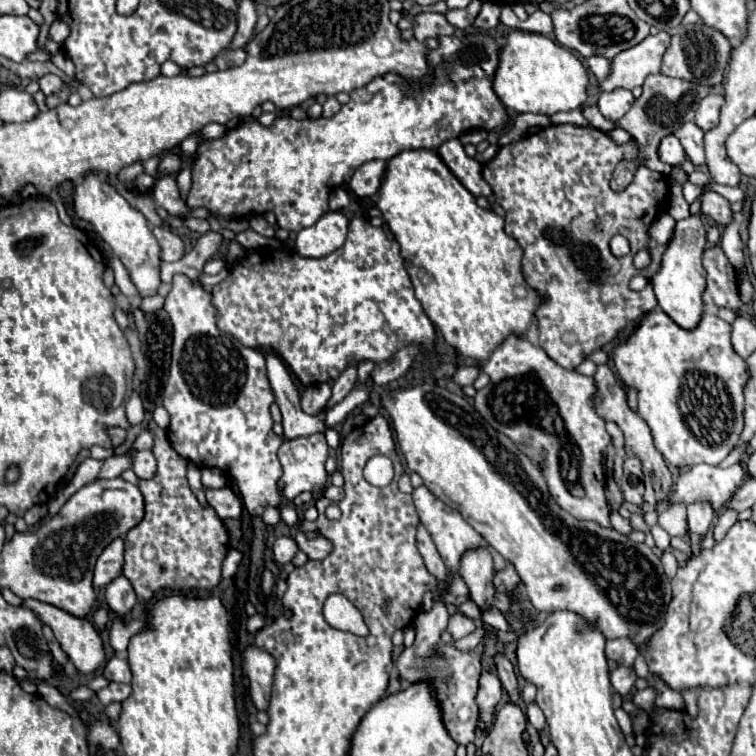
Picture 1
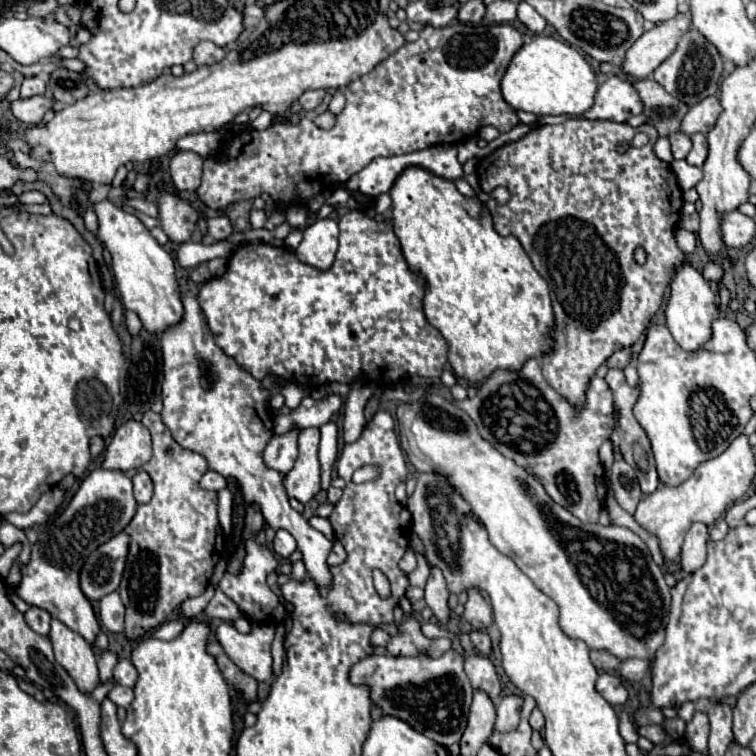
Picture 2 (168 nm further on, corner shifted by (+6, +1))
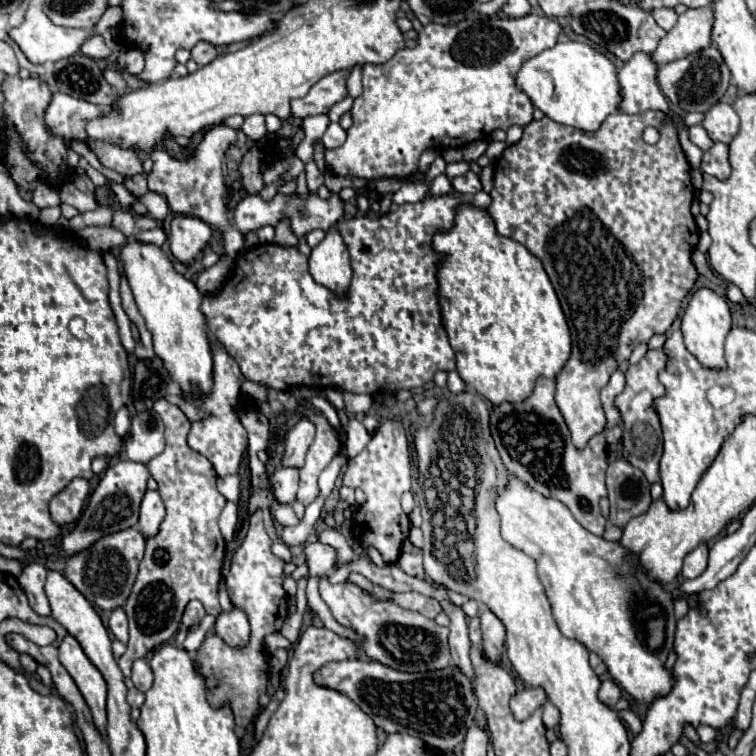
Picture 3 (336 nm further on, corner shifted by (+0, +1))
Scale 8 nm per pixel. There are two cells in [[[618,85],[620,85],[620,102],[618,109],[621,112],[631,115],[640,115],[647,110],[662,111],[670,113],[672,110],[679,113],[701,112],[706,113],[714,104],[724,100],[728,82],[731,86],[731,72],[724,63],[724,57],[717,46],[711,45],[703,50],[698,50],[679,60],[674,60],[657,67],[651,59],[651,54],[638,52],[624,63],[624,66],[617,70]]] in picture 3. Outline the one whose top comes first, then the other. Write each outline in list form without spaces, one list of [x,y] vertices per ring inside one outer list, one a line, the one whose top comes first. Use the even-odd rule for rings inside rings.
[[[711,45],[707,46],[707,48],[703,48],[703,50],[698,50],[693,54],[689,54],[684,58],[679,58],[679,60],[674,60],[672,62],[668,62],[666,64],[662,64],[662,66],[657,69],[657,82],[658,85],[663,92],[664,97],[669,100],[669,105],[672,110],[679,113],[690,113],[690,112],[701,112],[706,113],[707,110],[710,110],[714,104],[724,100],[726,96],[726,88],[728,88],[728,82],[731,86],[731,72],[724,63],[724,57],[718,50],[717,46]]]
[[[638,52],[617,70],[618,85],[620,85],[619,111],[631,115],[640,115],[647,110],[662,111],[663,113],[672,111],[669,100],[664,97],[658,85],[657,69],[657,64],[652,62],[651,54]]]

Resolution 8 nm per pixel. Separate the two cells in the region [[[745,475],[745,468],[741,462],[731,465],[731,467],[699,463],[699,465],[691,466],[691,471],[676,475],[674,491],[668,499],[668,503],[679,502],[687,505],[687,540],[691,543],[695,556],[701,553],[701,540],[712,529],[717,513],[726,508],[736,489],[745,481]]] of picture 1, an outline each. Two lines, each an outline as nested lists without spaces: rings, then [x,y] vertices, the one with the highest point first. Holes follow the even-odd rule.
[[[739,462],[731,467],[699,463],[691,466],[691,471],[675,477],[674,491],[668,503],[686,505],[698,501],[709,501],[715,512],[726,508],[736,489],[745,481],[745,468]]]
[[[698,501],[687,505],[688,542],[695,556],[701,553],[701,540],[712,529],[717,513],[709,501]]]

